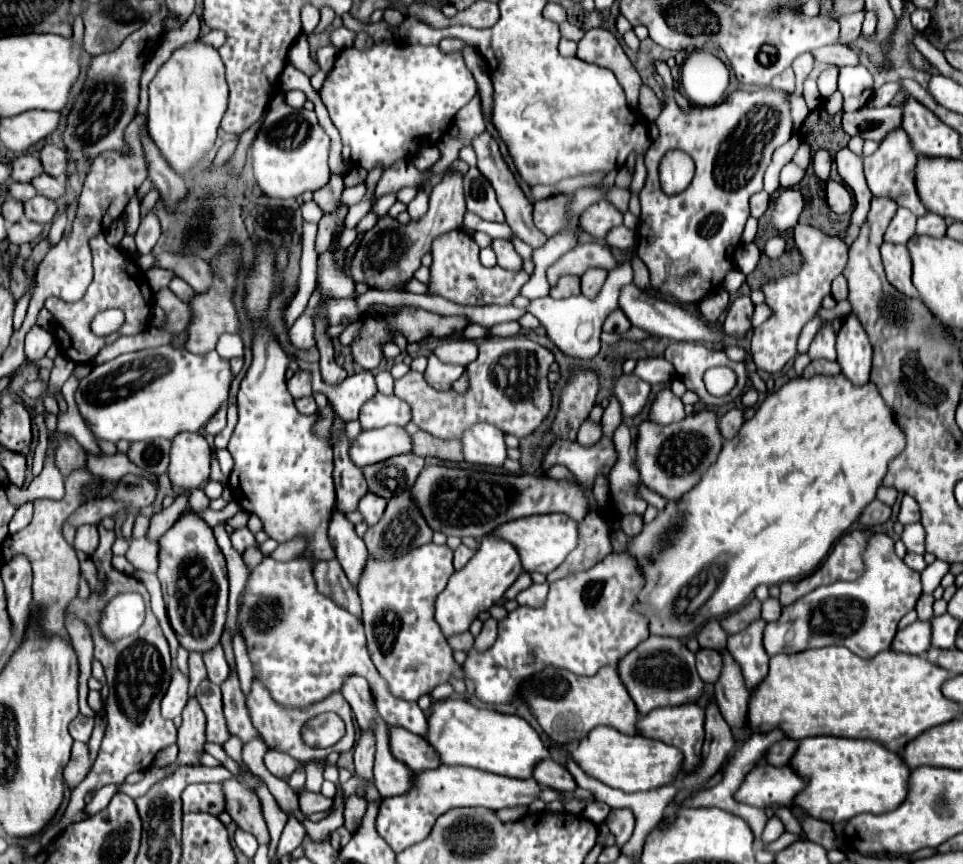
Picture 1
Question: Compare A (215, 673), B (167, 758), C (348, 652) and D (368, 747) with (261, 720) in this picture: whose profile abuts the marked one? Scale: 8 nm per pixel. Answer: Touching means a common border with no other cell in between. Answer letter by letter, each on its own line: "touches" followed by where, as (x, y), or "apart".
A: apart
B: apart
C: touches (287, 706)
D: touches (355, 739)

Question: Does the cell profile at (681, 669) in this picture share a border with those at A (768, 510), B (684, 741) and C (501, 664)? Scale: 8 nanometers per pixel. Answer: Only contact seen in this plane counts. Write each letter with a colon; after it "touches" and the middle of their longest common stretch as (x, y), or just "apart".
A: touches (668, 636)
B: touches (666, 706)
C: touches (632, 649)

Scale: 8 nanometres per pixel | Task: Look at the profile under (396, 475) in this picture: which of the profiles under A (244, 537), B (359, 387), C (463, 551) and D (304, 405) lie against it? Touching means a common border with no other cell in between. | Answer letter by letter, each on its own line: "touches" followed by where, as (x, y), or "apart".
A: apart
B: apart
C: apart
D: apart

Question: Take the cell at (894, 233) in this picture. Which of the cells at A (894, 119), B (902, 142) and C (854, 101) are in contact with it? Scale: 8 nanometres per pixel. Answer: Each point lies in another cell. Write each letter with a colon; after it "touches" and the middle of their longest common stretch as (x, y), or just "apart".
A: apart
B: touches (909, 210)
C: apart

